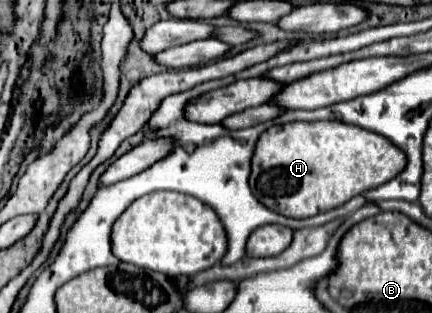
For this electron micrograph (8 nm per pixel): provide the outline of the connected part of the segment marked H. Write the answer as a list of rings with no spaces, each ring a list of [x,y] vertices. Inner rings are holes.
[[[291,122],[283,126],[271,126],[257,142],[255,156],[251,160],[251,190],[255,198],[289,218],[309,218],[327,210],[333,210],[347,200],[373,190],[393,180],[407,166],[407,156],[391,140],[369,132],[365,128],[345,122]]]

